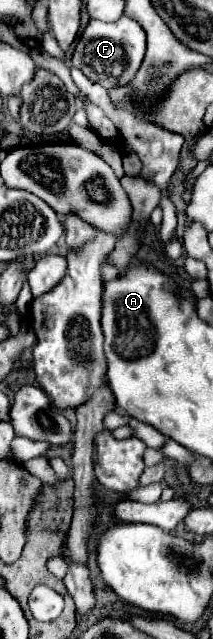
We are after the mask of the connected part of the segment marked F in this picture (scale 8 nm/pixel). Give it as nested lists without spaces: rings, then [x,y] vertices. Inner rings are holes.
[[[121,17],[115,23],[103,23],[103,21],[91,21],[81,39],[77,41],[77,47],[73,51],[73,65],[81,69],[91,81],[103,85],[105,89],[111,89],[115,85],[127,85],[133,81],[135,73],[141,67],[145,55],[145,31],[143,27],[131,19]]]

